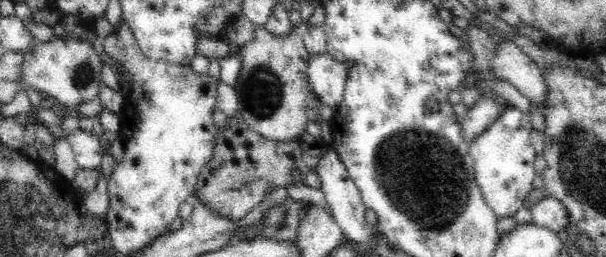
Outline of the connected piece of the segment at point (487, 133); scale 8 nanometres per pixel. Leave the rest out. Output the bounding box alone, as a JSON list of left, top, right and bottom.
[468,107,536,218]

